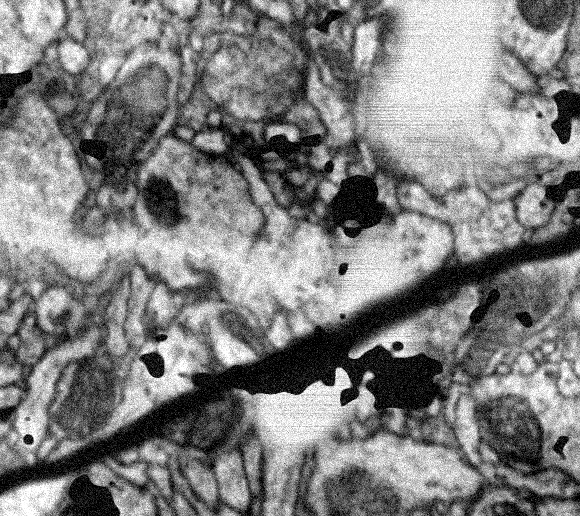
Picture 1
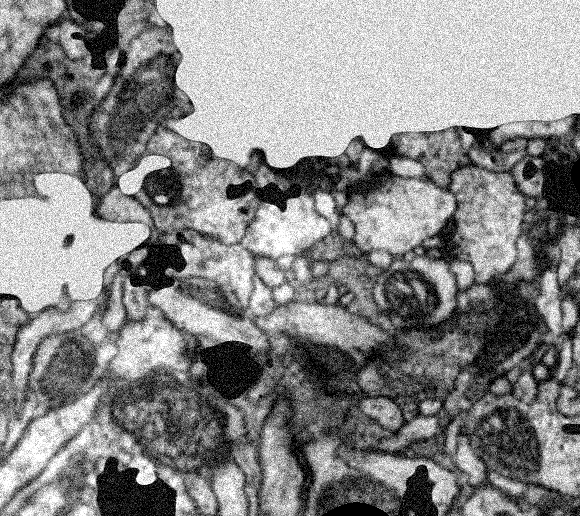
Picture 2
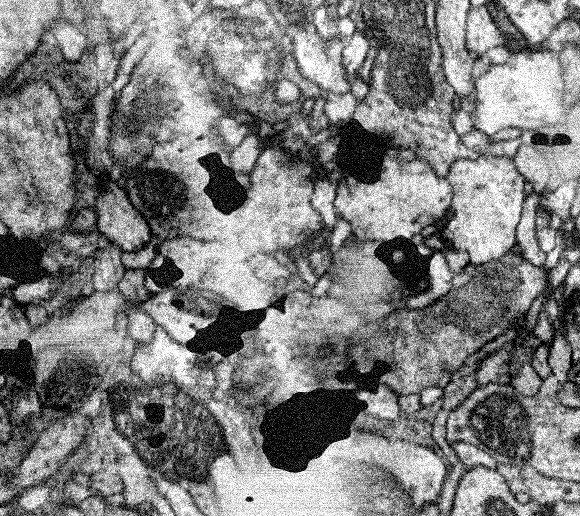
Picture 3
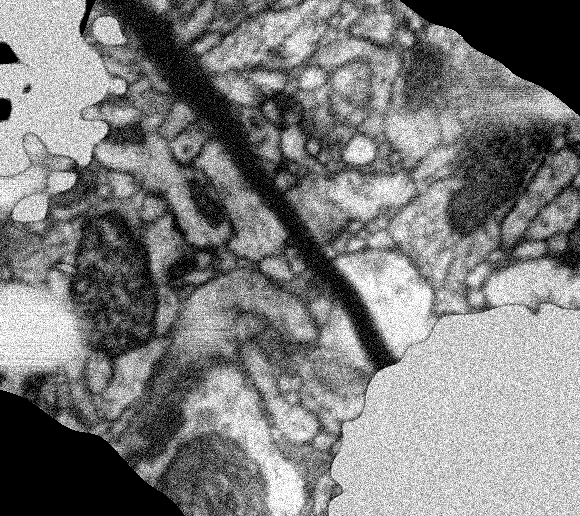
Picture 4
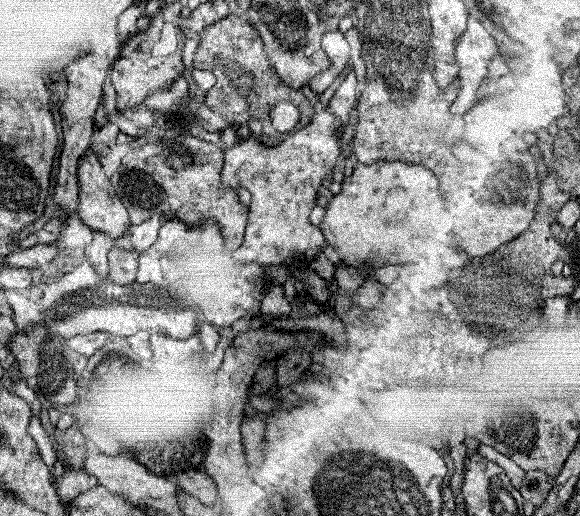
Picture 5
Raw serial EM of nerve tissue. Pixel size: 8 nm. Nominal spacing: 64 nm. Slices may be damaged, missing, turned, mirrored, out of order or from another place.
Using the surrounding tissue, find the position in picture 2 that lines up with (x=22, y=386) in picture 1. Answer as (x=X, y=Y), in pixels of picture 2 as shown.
(x=3, y=360)

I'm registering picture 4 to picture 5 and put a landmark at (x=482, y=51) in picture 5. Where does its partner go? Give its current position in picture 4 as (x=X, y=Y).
(x=563, y=216)

